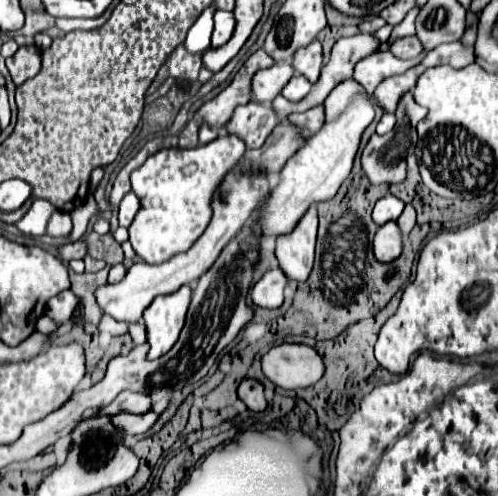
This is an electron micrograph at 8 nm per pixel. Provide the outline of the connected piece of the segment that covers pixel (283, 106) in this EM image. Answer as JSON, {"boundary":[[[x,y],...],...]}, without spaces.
{"boundary":[[[359,33],[355,37],[339,39],[331,51],[329,63],[323,67],[321,77],[317,83],[313,83],[309,95],[305,95],[301,101],[289,101],[277,95],[273,99],[273,109],[277,109],[277,115],[281,119],[285,119],[289,113],[299,113],[317,105],[323,105],[327,95],[333,91],[333,87],[337,87],[345,79],[351,79],[353,65],[361,57],[373,53],[377,47],[379,47],[379,41],[373,35]]]}

